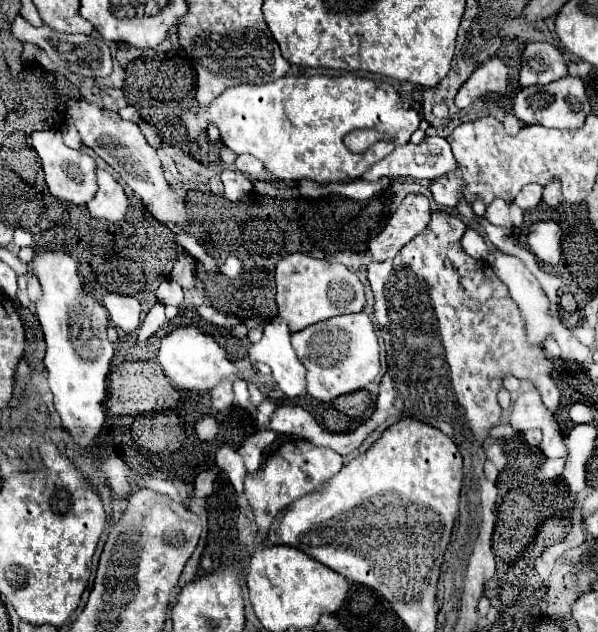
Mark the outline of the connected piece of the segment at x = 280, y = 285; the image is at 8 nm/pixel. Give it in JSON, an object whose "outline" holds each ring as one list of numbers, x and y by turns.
{"outline":[[288,254,276,262,274,268,278,316,286,318,290,332,304,330,306,326,338,316,360,312,366,304,364,284,344,264,330,264,308,254]]}

